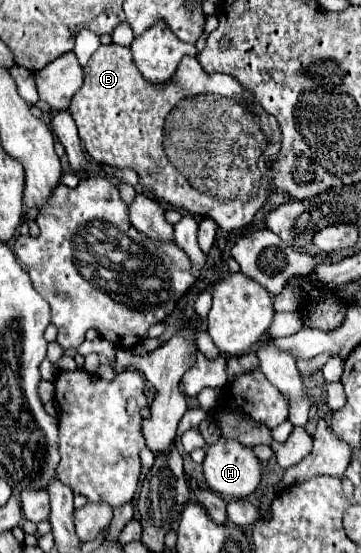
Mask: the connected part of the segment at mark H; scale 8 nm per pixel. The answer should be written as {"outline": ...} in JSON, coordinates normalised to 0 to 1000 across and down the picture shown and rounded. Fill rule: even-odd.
{"outline":[[[609,790],[604,801],[582,805],[576,816],[571,816],[565,866],[571,866],[571,873],[582,877],[587,888],[598,888],[598,892],[609,892],[620,899],[676,902],[715,881],[715,873],[726,866],[726,837],[709,830],[698,812],[665,805],[659,797]]]}

